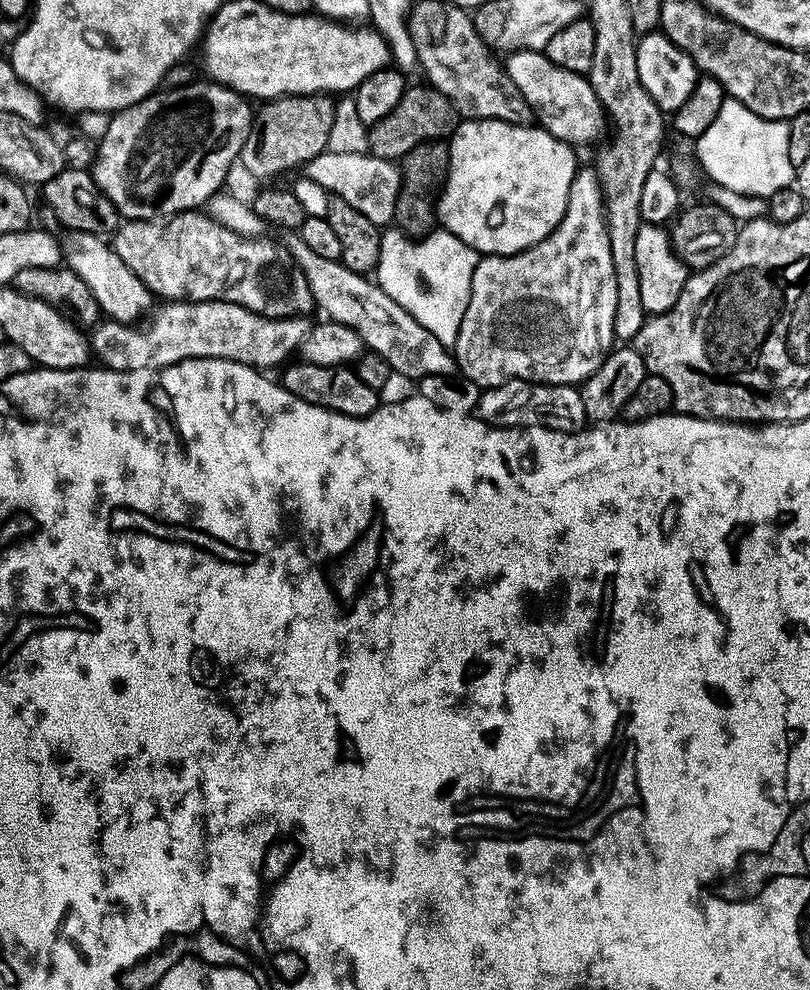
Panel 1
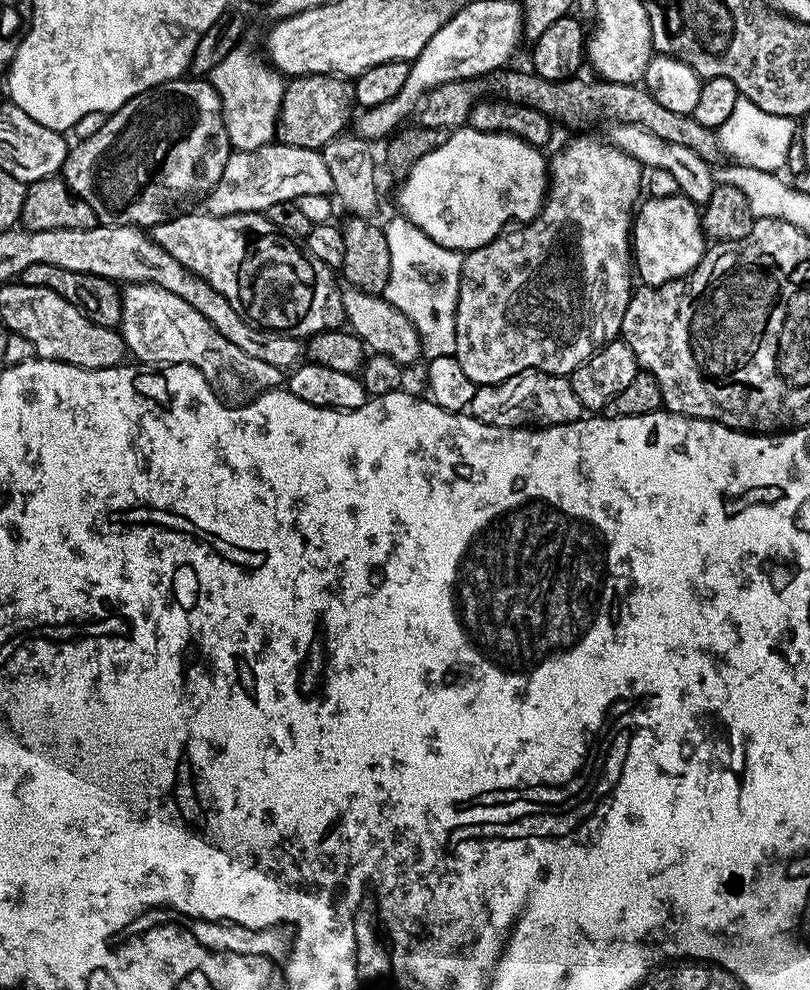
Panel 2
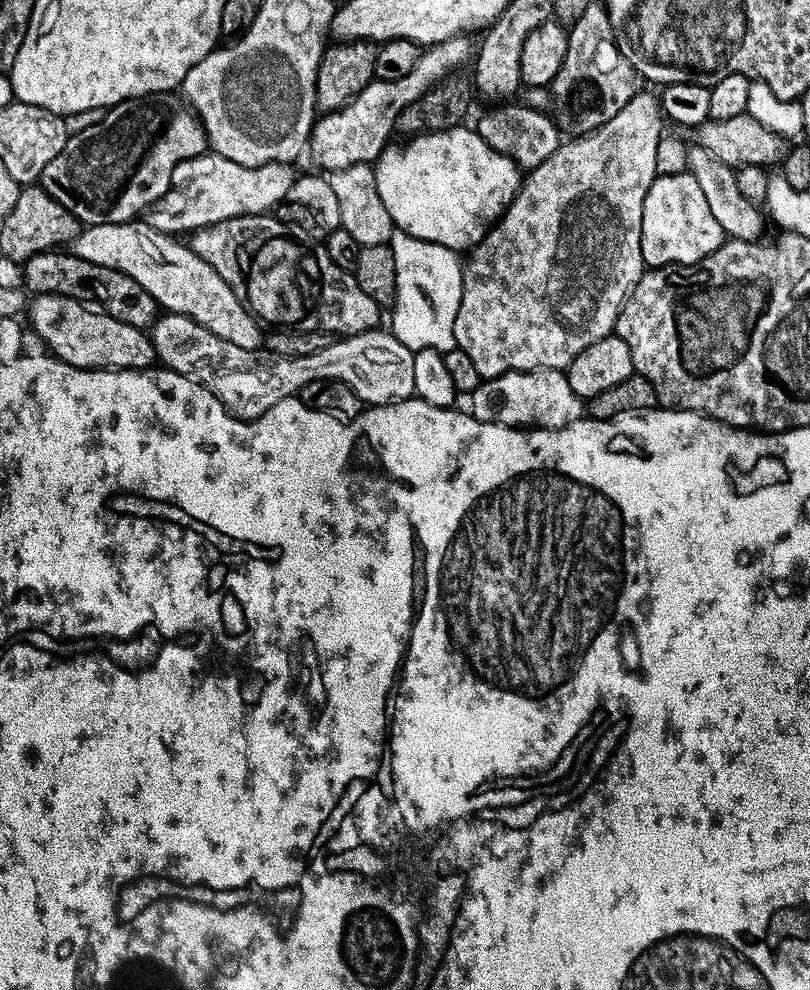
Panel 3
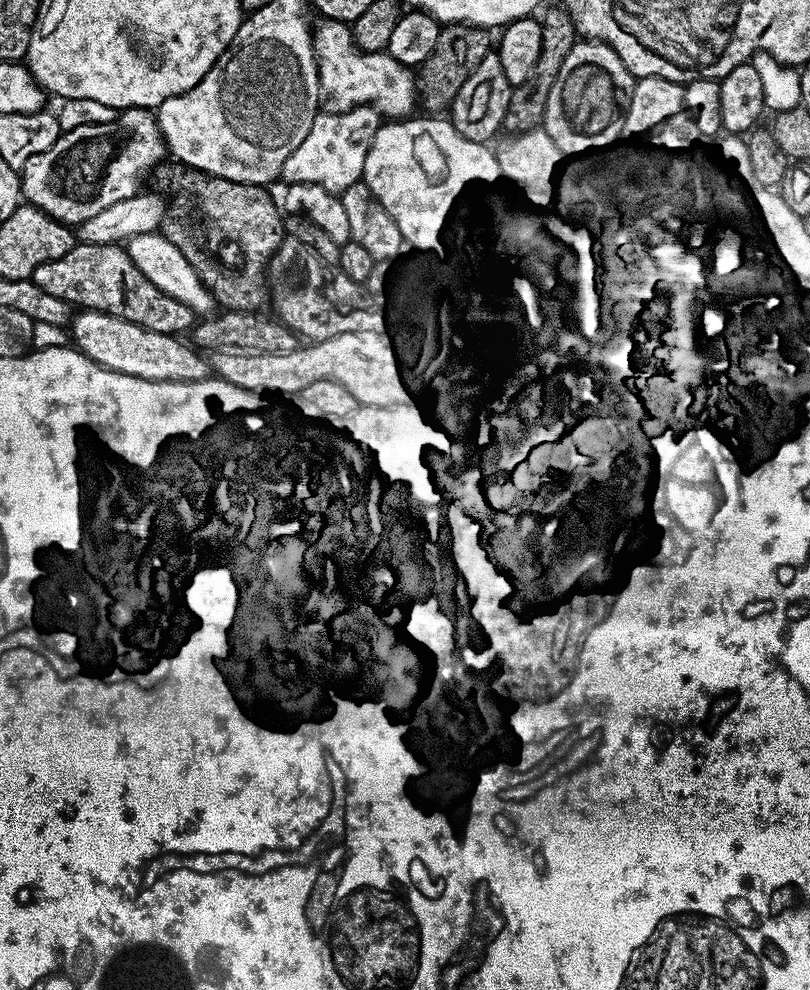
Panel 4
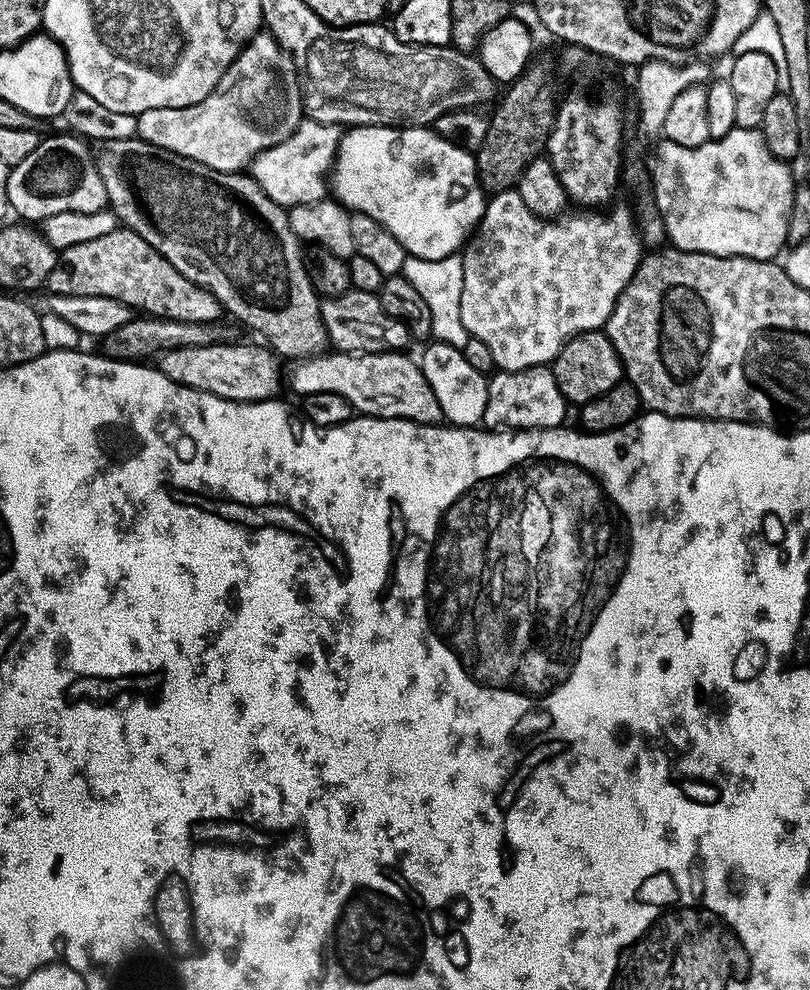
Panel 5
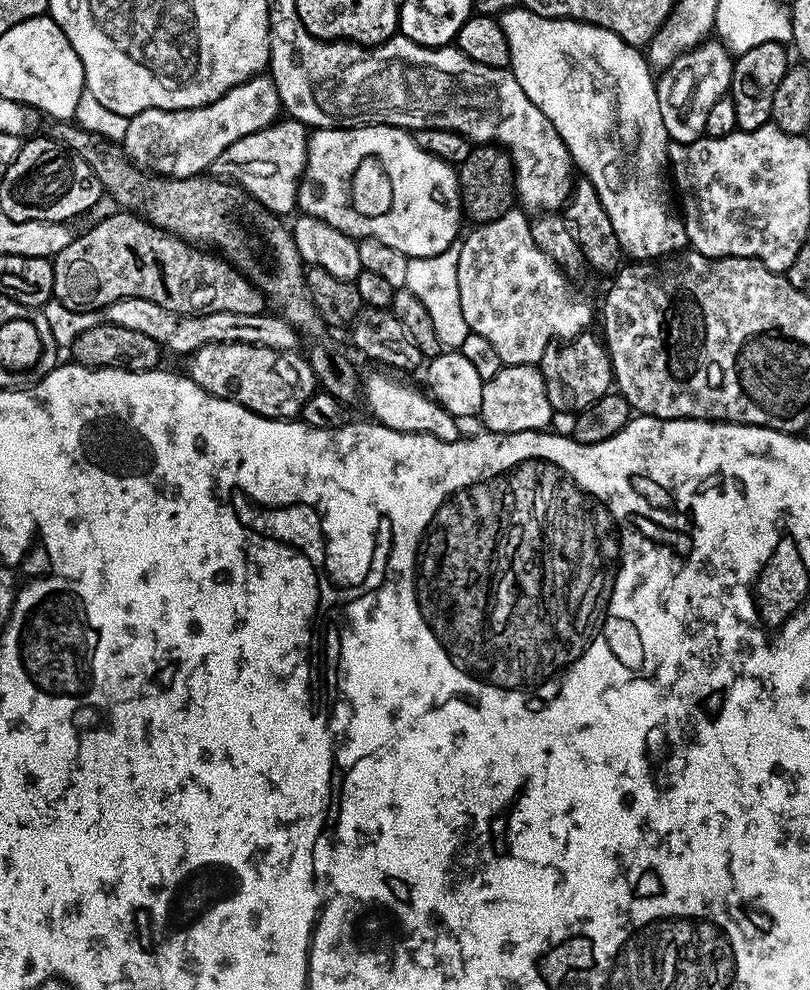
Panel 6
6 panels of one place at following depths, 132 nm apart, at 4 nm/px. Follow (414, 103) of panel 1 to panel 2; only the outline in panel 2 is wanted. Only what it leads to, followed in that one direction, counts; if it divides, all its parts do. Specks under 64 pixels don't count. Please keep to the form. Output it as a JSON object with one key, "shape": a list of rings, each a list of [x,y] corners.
{"shape":[[[505,66],[497,72],[489,72],[483,78],[455,80],[431,88],[418,102],[414,120],[416,124],[431,128],[455,130],[465,127],[472,107],[491,94],[502,100],[530,106],[553,122],[561,120],[564,124],[588,124],[599,116],[605,116],[616,124],[642,126],[642,130],[650,130],[650,134],[658,134],[658,138],[664,139],[665,142],[674,142],[678,146],[686,146],[686,150],[694,150],[698,158],[709,162],[715,161],[714,158],[716,154],[718,155],[717,133],[711,128],[702,126],[692,115],[683,116],[667,106],[661,106],[648,93],[647,88],[640,84],[615,84],[601,79],[597,79],[596,84],[587,84],[580,79],[547,80],[537,76],[531,70],[515,72],[512,66]]]}

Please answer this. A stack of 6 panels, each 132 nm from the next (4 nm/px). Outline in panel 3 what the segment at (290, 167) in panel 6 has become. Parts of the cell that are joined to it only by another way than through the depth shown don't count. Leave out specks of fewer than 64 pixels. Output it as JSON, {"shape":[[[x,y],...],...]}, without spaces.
{"shape":[[[467,35],[452,36],[440,44],[425,47],[418,58],[418,66],[410,70],[410,74],[397,80],[372,81],[352,99],[352,101],[336,112],[325,112],[312,126],[312,137],[308,140],[307,151],[312,152],[312,160],[317,169],[331,174],[346,166],[355,164],[372,164],[380,157],[380,153],[388,147],[396,132],[396,119],[402,114],[410,102],[422,98],[429,88],[439,84],[441,80],[453,75],[464,63],[474,56],[474,44]]]}

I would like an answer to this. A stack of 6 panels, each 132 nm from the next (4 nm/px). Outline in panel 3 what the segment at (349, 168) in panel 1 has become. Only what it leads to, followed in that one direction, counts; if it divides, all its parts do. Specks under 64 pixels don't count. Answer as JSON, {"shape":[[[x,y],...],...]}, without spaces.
{"shape":[[[215,154],[195,156],[192,160],[184,160],[176,167],[172,176],[172,184],[157,204],[153,204],[146,213],[146,222],[154,230],[169,234],[191,234],[197,228],[208,228],[223,220],[235,216],[259,216],[275,209],[287,197],[290,186],[298,175],[292,164],[263,164],[262,166],[238,166],[238,162],[230,162],[230,158],[222,158]]]}

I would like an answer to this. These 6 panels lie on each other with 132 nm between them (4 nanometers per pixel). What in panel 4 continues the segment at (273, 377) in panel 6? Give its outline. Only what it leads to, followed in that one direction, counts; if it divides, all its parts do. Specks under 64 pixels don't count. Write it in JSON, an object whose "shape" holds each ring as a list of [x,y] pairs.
{"shape":[[[80,310],[71,317],[70,329],[72,328],[71,343],[75,345],[84,355],[89,356],[95,364],[101,364],[122,374],[130,374],[134,378],[143,380],[165,380],[166,382],[198,382],[207,380],[210,376],[210,364],[204,360],[199,351],[191,343],[183,344],[179,335],[158,334],[154,330],[146,330],[142,326],[134,326],[134,322],[126,322],[117,316],[111,316],[105,312],[93,312],[91,310]]]}

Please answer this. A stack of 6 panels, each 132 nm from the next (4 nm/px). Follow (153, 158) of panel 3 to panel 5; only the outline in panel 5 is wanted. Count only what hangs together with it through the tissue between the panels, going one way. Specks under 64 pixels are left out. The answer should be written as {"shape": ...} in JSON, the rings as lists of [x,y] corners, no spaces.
{"shape":[[[75,135],[47,136],[22,162],[11,165],[8,170],[6,194],[8,206],[21,221],[42,222],[50,214],[81,212],[90,214],[105,207],[106,186],[102,186],[102,174],[98,174],[96,158],[89,141]]]}

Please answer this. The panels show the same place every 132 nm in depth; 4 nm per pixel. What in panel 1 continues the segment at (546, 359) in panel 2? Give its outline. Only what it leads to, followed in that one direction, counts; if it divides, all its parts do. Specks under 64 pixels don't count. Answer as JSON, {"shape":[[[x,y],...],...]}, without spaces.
{"shape":[[[581,167],[570,186],[570,198],[566,206],[566,214],[562,214],[562,222],[558,222],[556,229],[547,238],[518,254],[510,254],[509,256],[481,255],[478,266],[474,270],[470,302],[466,306],[466,314],[462,314],[462,326],[458,330],[458,338],[454,349],[459,375],[464,376],[467,380],[473,380],[481,390],[503,384],[506,378],[533,380],[535,384],[583,385],[588,376],[594,374],[594,370],[598,370],[598,366],[602,366],[604,357],[608,355],[613,347],[614,337],[612,331],[614,330],[617,306],[618,290],[614,278],[614,262],[610,258],[610,238],[608,237],[608,227],[604,217],[602,186],[595,167]]]}

